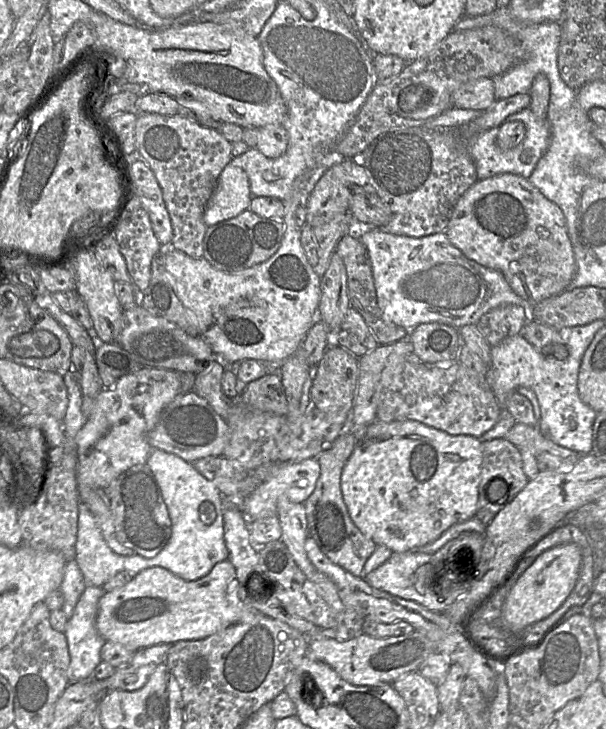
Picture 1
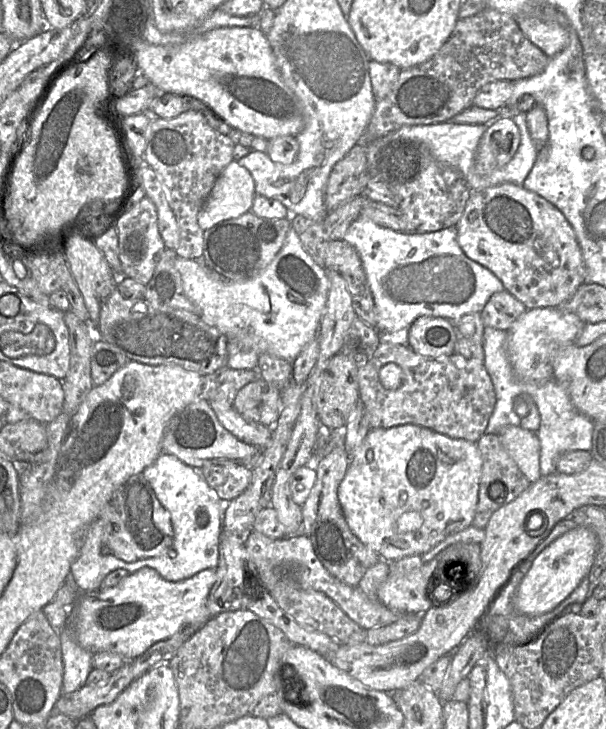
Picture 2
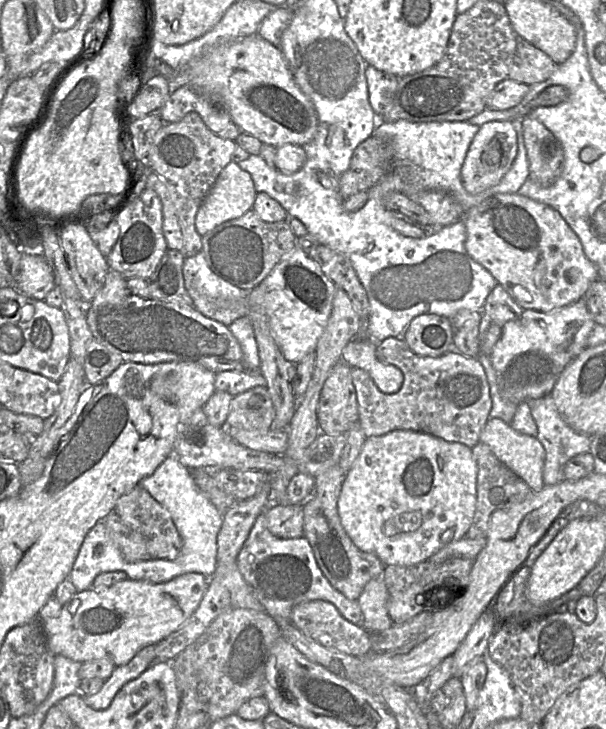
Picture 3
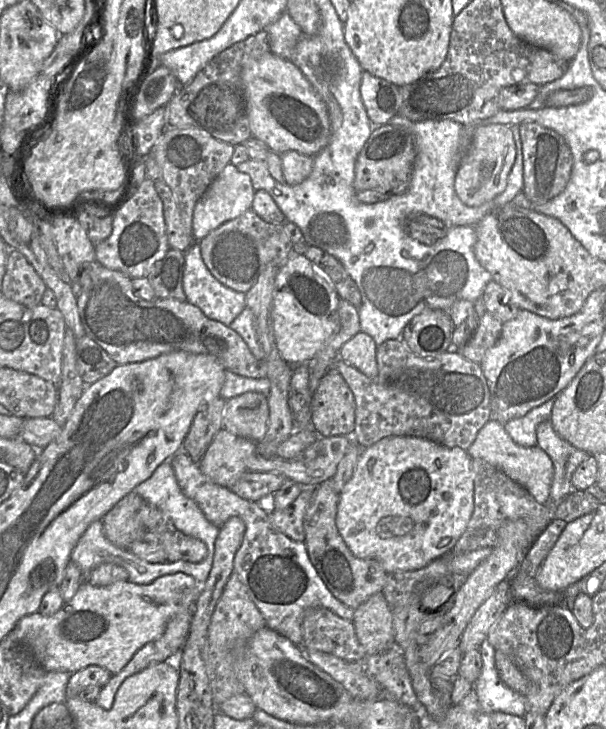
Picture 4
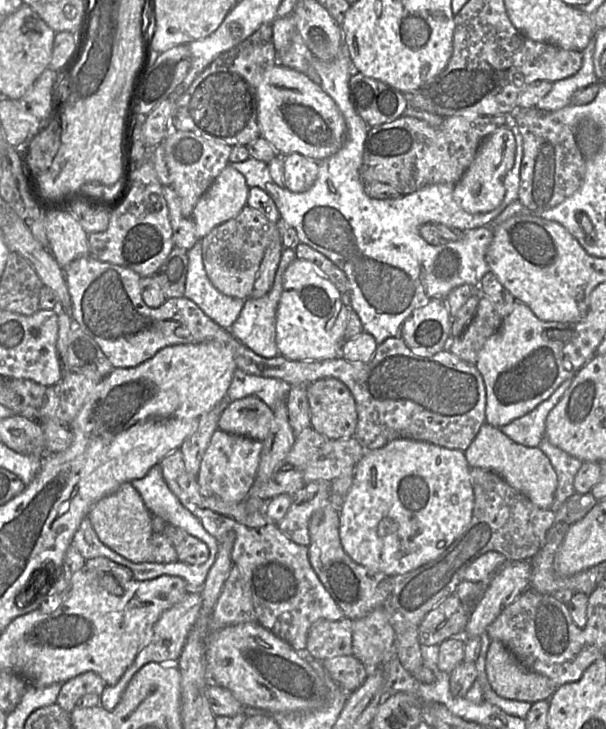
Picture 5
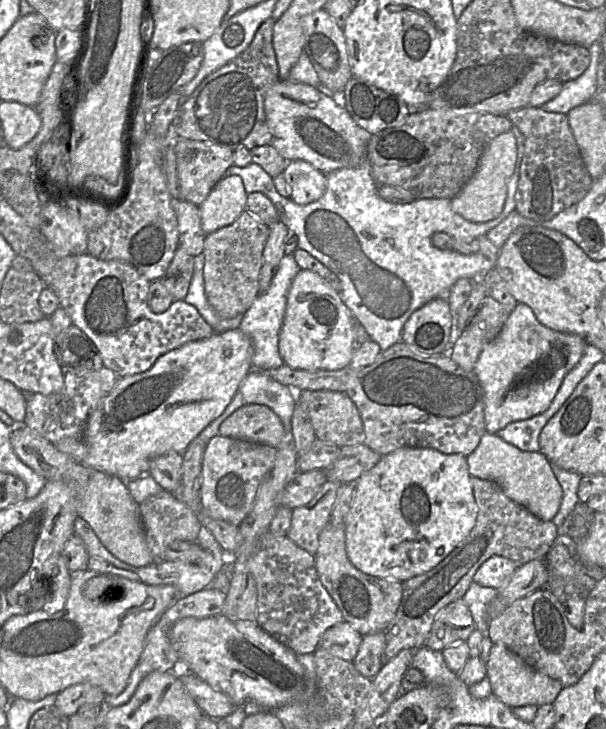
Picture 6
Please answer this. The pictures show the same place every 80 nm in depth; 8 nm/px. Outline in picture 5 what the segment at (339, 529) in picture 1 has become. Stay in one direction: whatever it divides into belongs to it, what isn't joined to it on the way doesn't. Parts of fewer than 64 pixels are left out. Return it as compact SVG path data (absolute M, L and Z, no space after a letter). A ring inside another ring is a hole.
M330 502L323 504L312 514L308 529L310 544L307 548L311 566L345 617L355 621L374 609L383 607L392 591L392 577L355 563L345 553L339 537L339 512Z

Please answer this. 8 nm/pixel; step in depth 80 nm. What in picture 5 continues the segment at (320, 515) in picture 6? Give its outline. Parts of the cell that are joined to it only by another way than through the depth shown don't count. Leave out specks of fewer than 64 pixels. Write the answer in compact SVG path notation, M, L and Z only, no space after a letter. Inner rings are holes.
M307 483L293 497L286 515L276 525L294 543L308 547L309 521L312 514L329 502L330 483Z

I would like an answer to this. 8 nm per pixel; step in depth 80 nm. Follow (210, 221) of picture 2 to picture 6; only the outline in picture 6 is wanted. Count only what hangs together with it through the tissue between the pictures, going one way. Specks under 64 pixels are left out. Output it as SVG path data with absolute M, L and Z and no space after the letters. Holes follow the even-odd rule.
M240 176L223 177L199 206L201 225L206 235L235 222L246 209L247 197Z

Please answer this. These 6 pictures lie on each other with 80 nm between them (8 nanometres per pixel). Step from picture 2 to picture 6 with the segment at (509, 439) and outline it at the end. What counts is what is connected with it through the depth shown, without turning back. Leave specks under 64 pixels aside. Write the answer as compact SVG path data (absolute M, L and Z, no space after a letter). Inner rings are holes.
M484 433L476 449L466 457L469 474L496 482L505 495L537 518L552 521L560 509L563 491L551 464L542 452L525 452L496 434Z

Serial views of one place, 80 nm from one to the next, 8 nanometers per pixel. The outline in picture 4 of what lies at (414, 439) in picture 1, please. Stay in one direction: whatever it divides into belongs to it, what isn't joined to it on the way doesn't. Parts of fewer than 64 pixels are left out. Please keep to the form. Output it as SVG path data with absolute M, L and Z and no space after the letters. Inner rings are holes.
M389 436L362 449L351 478L339 494L335 520L338 532L351 553L359 559L377 560L386 573L419 570L448 554L465 532L473 513L474 489L470 459L468 453L461 448L447 448L427 439L408 436Z

